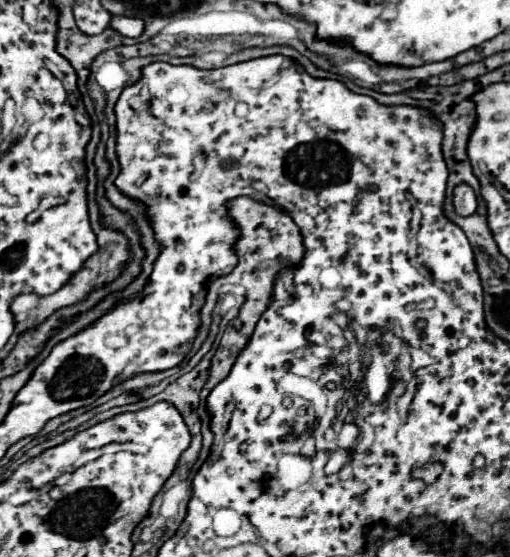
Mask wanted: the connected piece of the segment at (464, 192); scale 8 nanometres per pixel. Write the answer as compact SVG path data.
M459 184L455 186L453 190L453 206L455 206L455 212L459 216L471 216L477 208L477 198L475 198L475 192L469 184Z

